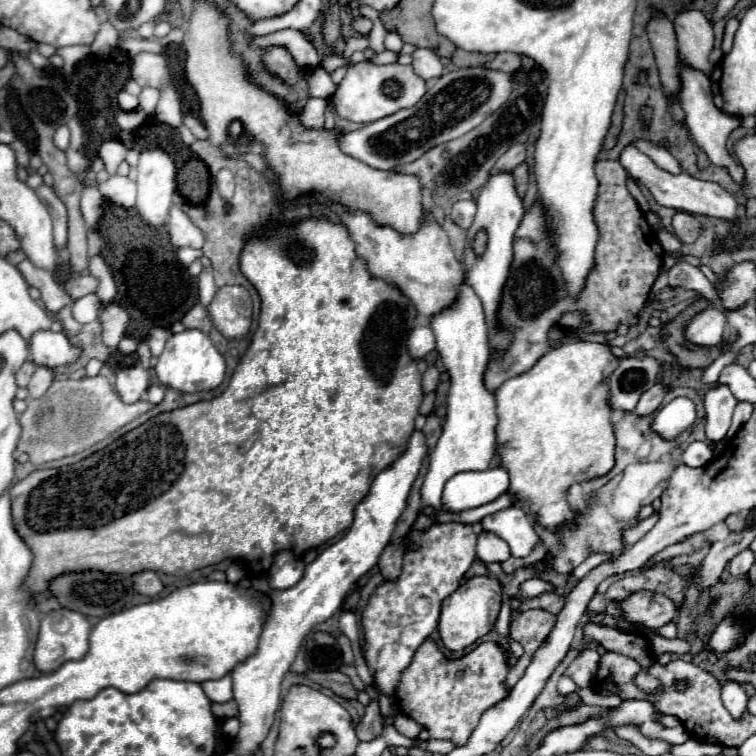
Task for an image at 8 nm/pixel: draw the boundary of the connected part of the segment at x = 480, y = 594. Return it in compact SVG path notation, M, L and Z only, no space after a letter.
M484 574L484 576L472 576L464 580L462 586L442 604L438 632L440 632L444 646L454 652L460 652L466 646L474 644L486 632L490 632L498 618L500 604L502 604L502 584L496 578Z

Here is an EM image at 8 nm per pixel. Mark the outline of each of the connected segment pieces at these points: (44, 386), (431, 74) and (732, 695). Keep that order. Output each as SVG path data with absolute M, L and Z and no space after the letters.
M38 366L30 384L28 384L30 398L40 398L50 388L52 382L54 382L54 370L46 368L46 366Z
M416 48L412 52L412 68L424 80L438 78L444 74L444 66L442 66L440 58L434 52L430 52L428 48Z
M728 680L722 684L722 702L734 718L740 718L748 706L748 694L744 692L744 688L738 682Z

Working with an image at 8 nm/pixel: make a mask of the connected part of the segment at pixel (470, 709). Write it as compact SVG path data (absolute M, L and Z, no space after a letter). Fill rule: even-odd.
M428 638L418 646L410 666L402 672L396 702L402 714L430 732L430 738L450 738L456 746L462 746L478 726L482 712L506 696L506 674L506 656L494 642L484 642L470 654L452 660Z

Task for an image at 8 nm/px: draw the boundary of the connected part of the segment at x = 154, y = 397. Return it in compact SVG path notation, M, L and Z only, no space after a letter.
M150 384L150 388L146 390L146 400L148 402L152 402L152 404L158 404L158 402L162 402L162 398L164 398L164 392L166 392L166 388L162 386L162 384Z

